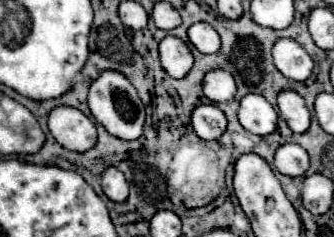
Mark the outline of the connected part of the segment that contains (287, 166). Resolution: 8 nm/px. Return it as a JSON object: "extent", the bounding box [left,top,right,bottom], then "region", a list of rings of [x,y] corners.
{"extent":[274,143,308,177],"region":[[[286,143],[276,151],[274,167],[288,177],[300,177],[308,171],[308,153],[294,143]]]}

